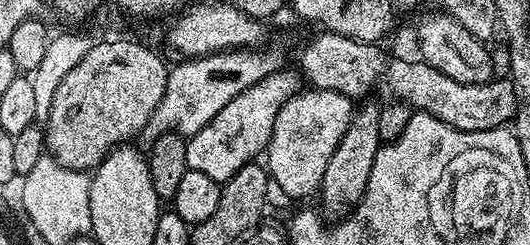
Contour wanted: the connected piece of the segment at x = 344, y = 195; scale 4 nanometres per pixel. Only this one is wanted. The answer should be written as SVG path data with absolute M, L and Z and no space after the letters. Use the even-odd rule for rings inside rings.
M360 103L352 111L349 126L345 126L345 134L341 142L337 142L337 150L333 150L333 158L329 158L329 166L325 166L325 174L319 183L318 199L323 199L322 211L331 218L342 218L352 212L363 200L369 182L369 170L373 170L373 162L377 158L377 150L381 147L377 118L380 105Z

